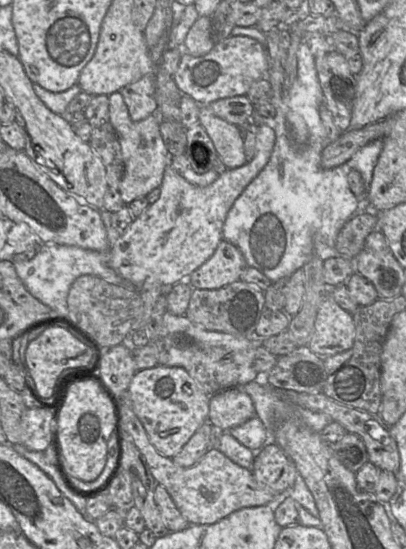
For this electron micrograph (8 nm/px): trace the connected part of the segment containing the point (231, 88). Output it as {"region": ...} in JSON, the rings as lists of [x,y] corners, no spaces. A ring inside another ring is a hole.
{"region":[[[233,36],[217,41],[203,56],[184,53],[173,79],[184,95],[200,105],[210,105],[222,98],[246,95],[251,85],[261,79],[268,80],[270,60],[266,47],[248,36]]]}

